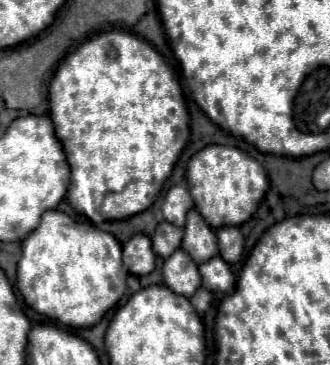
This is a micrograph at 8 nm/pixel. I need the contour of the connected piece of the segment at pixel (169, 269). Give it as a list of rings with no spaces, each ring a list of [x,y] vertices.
[[[182,249],[174,251],[162,267],[162,275],[164,275],[164,283],[176,291],[178,295],[184,297],[192,297],[196,293],[196,289],[200,287],[200,271],[198,265],[192,263],[190,255]]]

